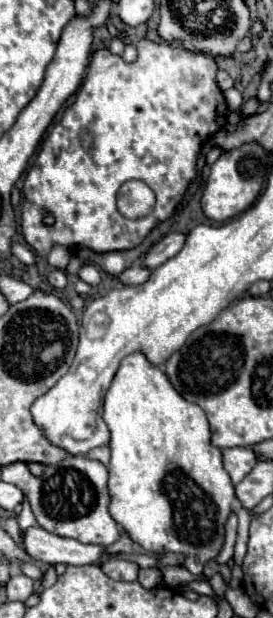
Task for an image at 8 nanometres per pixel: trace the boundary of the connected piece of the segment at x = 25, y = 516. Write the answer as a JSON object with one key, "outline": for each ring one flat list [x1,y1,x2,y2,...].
{"outline":[[24,497,24,501,22,501,22,511,20,511,20,515,18,515,18,525,20,525,22,531,28,529,28,527,32,527,32,525,36,525,36,519,34,519,34,515,32,515,32,509,30,509,30,503,28,503,26,497]]}

